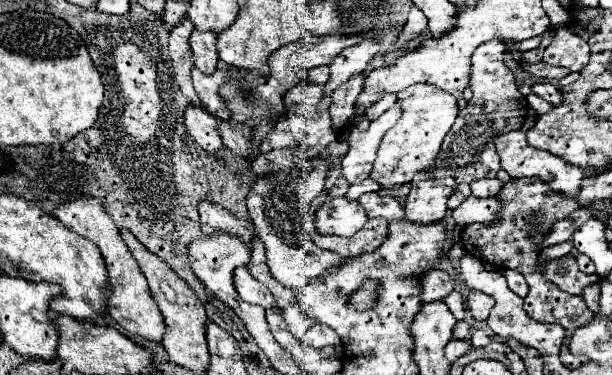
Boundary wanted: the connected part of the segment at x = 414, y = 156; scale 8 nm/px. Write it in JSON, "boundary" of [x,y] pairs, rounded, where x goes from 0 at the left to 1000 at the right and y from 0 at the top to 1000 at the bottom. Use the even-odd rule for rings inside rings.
{"boundary":[[[683,221],[683,227],[660,237],[660,248],[650,253],[650,269],[660,285],[660,307],[624,365],[624,381],[614,408],[611,451],[608,451],[608,477],[621,488],[624,499],[673,488],[673,472],[686,456],[706,461],[712,451],[709,424],[719,408],[722,371],[729,365],[729,355],[735,349],[748,307],[745,259],[719,243],[716,232],[696,227],[696,221]]]}

